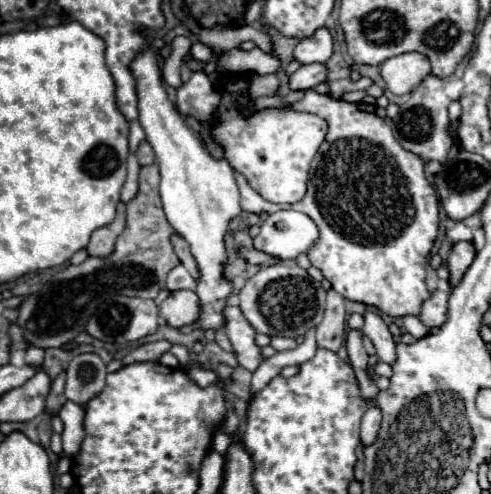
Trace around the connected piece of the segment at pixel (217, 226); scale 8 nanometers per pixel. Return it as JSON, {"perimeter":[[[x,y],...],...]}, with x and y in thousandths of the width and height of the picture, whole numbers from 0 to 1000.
{"perimeter":[[[310,101],[281,109],[269,130],[269,146],[281,162],[281,219],[285,219],[285,251],[297,267],[301,287],[314,300],[318,332],[326,336],[326,397],[334,413],[334,433],[350,462],[387,494],[391,514],[407,543],[403,567],[403,603],[411,611],[411,636],[399,660],[391,664],[452,664],[456,660],[456,615],[464,611],[464,595],[473,591],[473,571],[452,559],[460,530],[456,474],[464,466],[464,449],[493,429],[489,393],[473,352],[473,336],[460,320],[436,324],[399,267],[387,263],[363,223],[338,194],[330,174],[326,138],[318,130],[318,113]]]}

